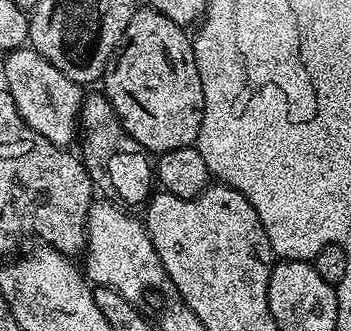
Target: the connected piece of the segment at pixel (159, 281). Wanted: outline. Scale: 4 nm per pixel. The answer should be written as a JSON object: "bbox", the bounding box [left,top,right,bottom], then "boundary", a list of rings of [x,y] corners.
{"bbox":[85,200,169,302],"boundary":[[[103,200],[92,203],[87,215],[87,243],[85,245],[85,257],[87,256],[87,268],[85,264],[85,275],[92,285],[112,288],[117,290],[126,300],[139,302],[146,292],[151,292],[154,288],[167,288],[169,281],[167,272],[161,266],[161,258],[157,250],[153,250],[153,242],[147,233],[147,225],[142,219],[130,216],[126,207],[118,203],[110,204]]]}

